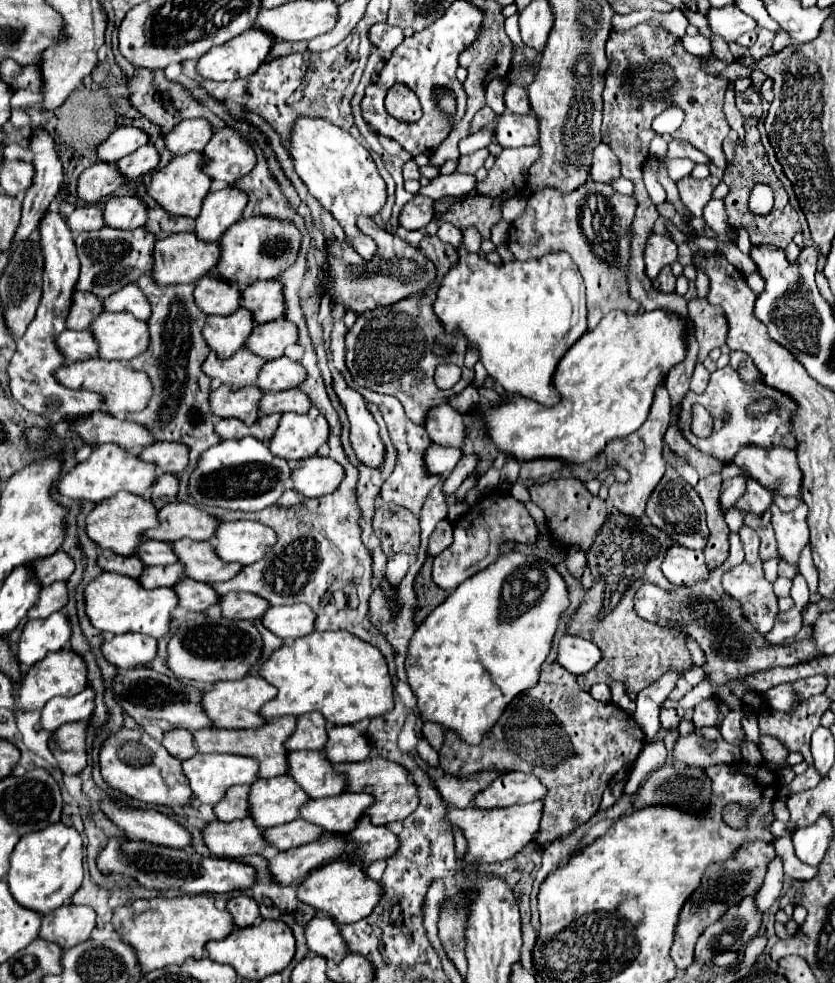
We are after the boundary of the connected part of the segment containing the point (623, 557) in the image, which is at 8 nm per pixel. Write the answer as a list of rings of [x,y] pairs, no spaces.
[[[612,511],[610,521],[590,547],[588,567],[592,571],[592,587],[586,591],[580,609],[576,609],[566,629],[566,635],[588,639],[602,651],[598,665],[578,677],[578,685],[584,691],[594,683],[624,681],[628,693],[638,693],[668,671],[684,671],[692,667],[690,651],[680,633],[648,623],[634,613],[634,593],[642,583],[656,583],[668,591],[672,589],[660,571],[662,557],[670,545],[672,539],[648,521],[628,521],[628,517],[620,517],[620,513]]]

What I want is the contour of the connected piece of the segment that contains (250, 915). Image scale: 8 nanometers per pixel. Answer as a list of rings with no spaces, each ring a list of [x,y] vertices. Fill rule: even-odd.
[[[246,895],[232,897],[226,903],[226,911],[232,915],[232,921],[236,927],[248,927],[248,925],[256,923],[260,917],[256,901],[252,897],[246,897]]]

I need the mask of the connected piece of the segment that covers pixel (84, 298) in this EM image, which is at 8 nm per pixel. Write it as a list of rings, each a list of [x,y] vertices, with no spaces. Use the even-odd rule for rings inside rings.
[[[76,291],[72,295],[72,307],[66,317],[66,327],[84,331],[84,329],[88,329],[92,317],[98,317],[100,313],[102,313],[102,299],[92,297],[92,293]]]

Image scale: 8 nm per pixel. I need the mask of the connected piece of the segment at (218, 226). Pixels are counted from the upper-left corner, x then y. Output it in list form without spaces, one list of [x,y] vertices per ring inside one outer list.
[[[224,187],[220,191],[210,191],[202,203],[202,211],[196,217],[194,235],[200,241],[216,243],[222,233],[240,221],[240,213],[244,211],[244,193],[232,187]]]

